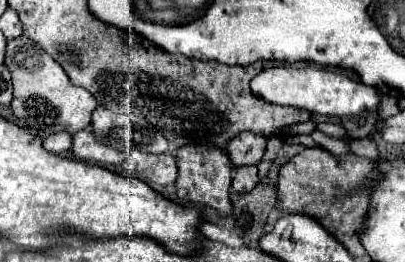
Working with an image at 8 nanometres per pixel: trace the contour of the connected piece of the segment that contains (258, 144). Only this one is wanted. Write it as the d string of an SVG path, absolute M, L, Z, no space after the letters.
M240 133L228 143L228 157L234 163L234 167L244 167L244 165L258 165L260 159L264 157L266 143L270 137L258 135L258 133Z

